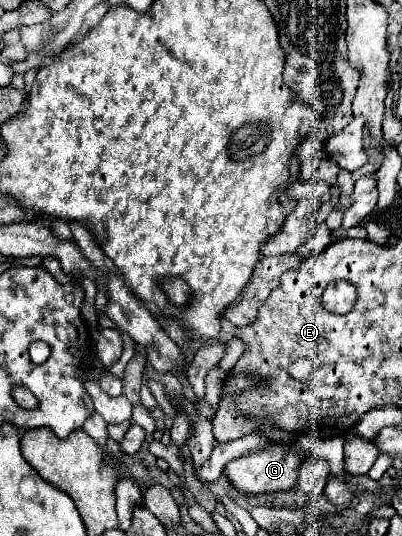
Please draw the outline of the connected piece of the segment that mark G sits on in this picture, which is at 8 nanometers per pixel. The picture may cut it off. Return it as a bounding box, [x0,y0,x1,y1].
[223,444,299,494]

